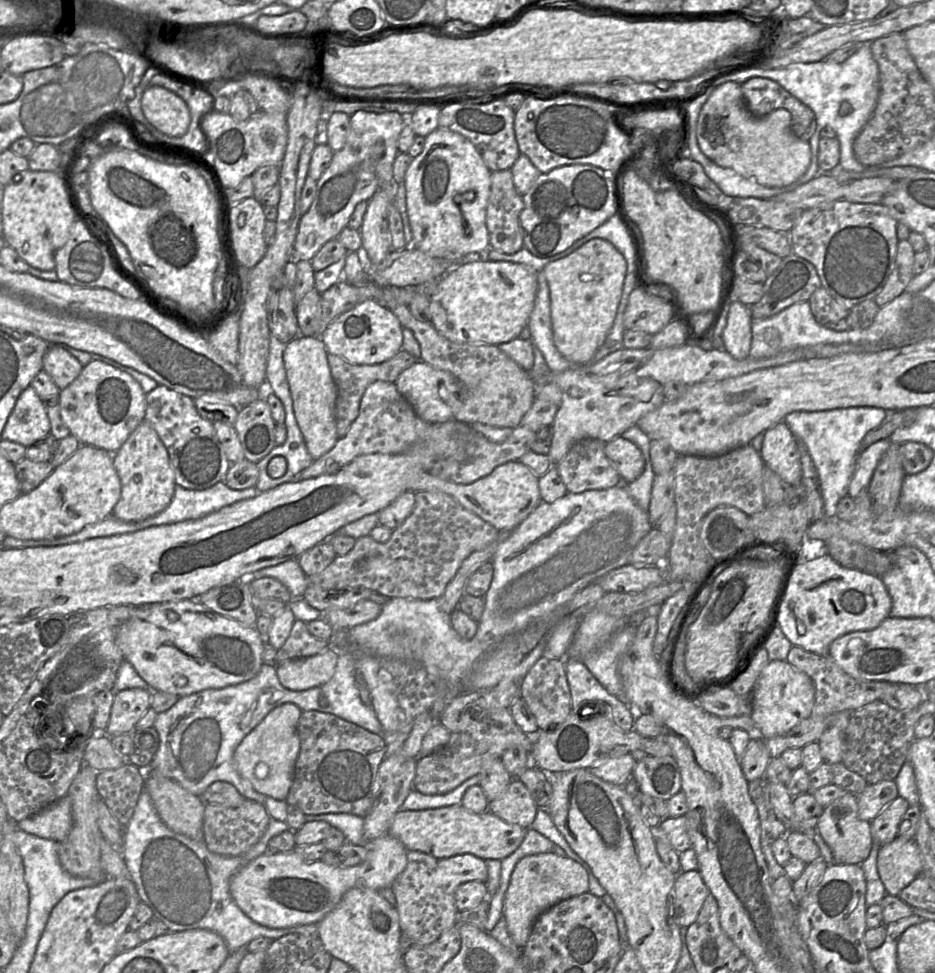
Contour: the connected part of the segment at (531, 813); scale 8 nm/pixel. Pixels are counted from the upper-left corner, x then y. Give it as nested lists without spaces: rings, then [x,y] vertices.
[[[513,779],[498,798],[489,802],[488,810],[507,823],[530,828],[538,806],[527,787]]]

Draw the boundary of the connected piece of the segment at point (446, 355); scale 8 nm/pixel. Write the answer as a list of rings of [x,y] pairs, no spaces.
[[[398,303],[386,307],[410,329],[420,345],[420,360],[432,367],[451,373],[464,389],[460,409],[454,419],[467,423],[482,423],[514,429],[536,398],[536,385],[529,373],[502,352],[497,345],[456,343],[442,336],[431,323],[416,319],[408,305]]]

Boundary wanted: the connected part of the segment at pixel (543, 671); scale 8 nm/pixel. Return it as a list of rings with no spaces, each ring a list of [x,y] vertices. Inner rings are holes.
[[[542,656],[520,680],[520,691],[521,697],[535,717],[539,730],[548,731],[559,726],[571,712],[571,693],[564,660]]]

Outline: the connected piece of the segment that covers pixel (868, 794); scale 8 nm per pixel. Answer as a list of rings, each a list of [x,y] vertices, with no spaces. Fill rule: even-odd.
[[[895,781],[868,784],[857,796],[860,819],[872,822],[881,811],[899,796]]]

